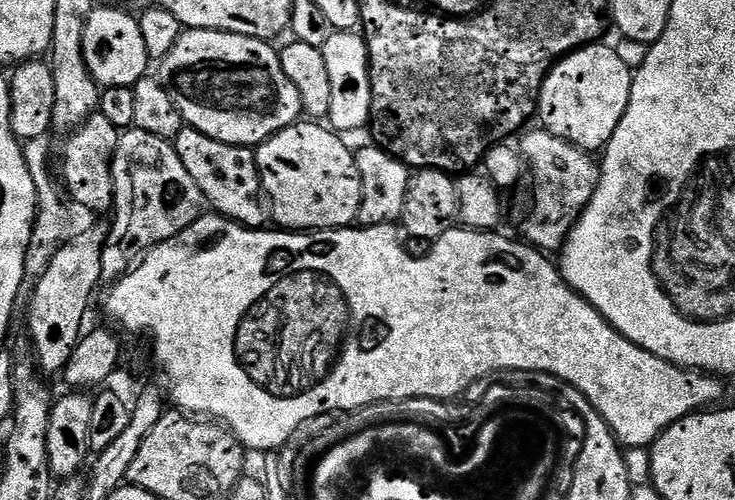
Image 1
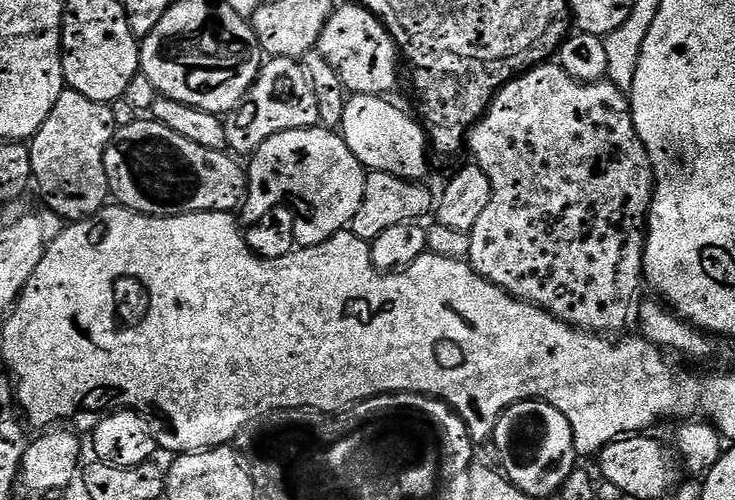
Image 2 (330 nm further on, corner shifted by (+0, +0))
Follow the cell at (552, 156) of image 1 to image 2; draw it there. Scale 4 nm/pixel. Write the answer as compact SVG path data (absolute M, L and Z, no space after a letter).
M545 62L509 80L493 98L488 111L481 116L480 121L473 126L466 137L467 151L472 151L471 159L484 171L486 178L490 178L492 197L490 206L482 210L478 222L474 222L470 233L470 250L467 261L473 270L482 278L498 286L503 292L510 293L518 300L528 304L536 304L545 308L552 316L557 316L562 322L572 325L586 332L597 334L623 333L628 324L628 315L633 315L634 305L637 303L636 291L642 288L644 274L644 241L646 239L646 221L648 209L652 207L654 191L654 177L652 164L648 161L648 152L645 151L640 140L632 129L632 114L630 100L625 89L614 86L611 80L595 80L593 84L583 84L575 80L559 63Z

